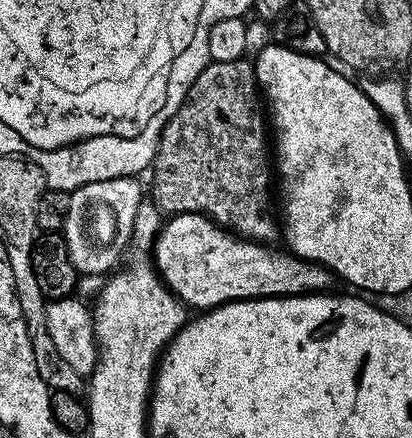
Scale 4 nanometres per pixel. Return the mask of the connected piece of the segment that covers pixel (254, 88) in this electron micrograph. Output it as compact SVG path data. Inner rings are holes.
M247 57L237 61L210 62L205 69L201 69L185 101L159 134L159 147L155 150L153 164L155 188L152 191L150 188L150 198L152 195L156 205L166 213L184 215L187 211L193 211L226 227L240 239L274 244L274 239L280 238L281 227L276 216L275 219L271 216L273 167L267 164L267 147L269 151L269 123L261 102L254 62Z

